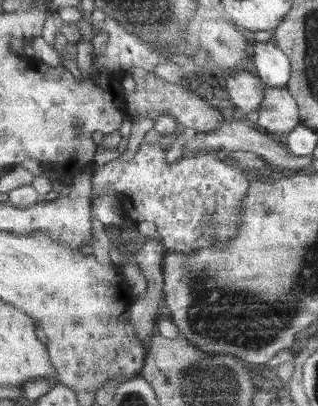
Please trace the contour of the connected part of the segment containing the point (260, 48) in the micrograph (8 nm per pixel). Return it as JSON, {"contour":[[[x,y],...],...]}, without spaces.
{"contour":[[[254,42],[253,64],[257,74],[272,88],[287,88],[291,79],[291,62],[286,53],[276,44]]]}

